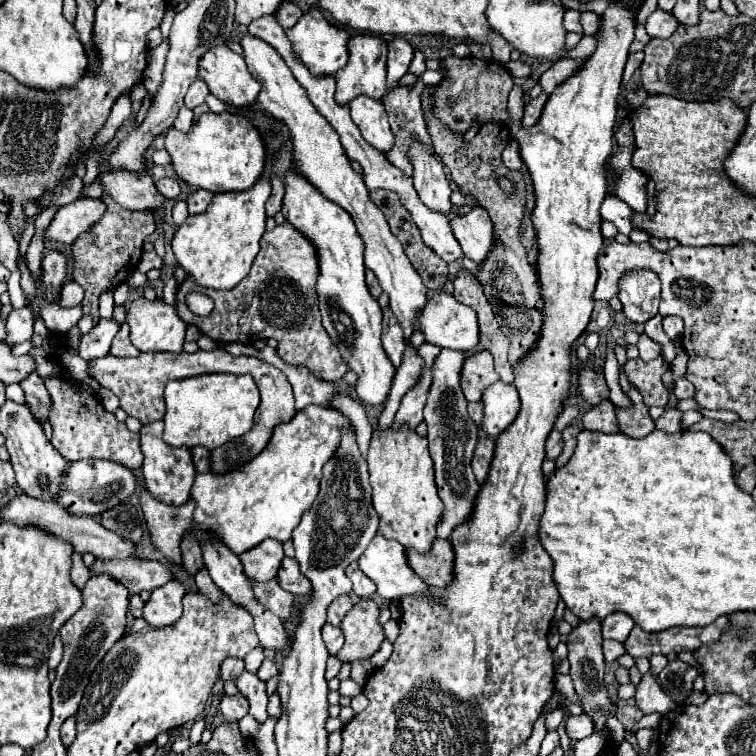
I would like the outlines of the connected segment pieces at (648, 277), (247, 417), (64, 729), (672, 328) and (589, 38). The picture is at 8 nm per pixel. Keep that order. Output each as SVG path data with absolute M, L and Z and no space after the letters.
M649 270L628 271L621 277L617 297L623 303L627 319L635 323L647 323L651 317L657 315L659 309L659 277Z
M223 373L199 375L199 377L167 383L165 403L167 403L167 413L165 413L165 437L163 439L167 445L171 447L203 445L207 449L215 449L235 437L245 435L253 427L253 413L259 407L259 389L251 375L227 375L227 373L225 375Z
M75 715L69 717L63 725L61 725L61 741L69 747L75 739Z
M665 317L663 319L663 329L675 341L683 335L683 319L681 317Z
M585 35L575 48L568 50L565 57L571 57L572 59L586 58L593 53L597 43L598 41L594 35Z

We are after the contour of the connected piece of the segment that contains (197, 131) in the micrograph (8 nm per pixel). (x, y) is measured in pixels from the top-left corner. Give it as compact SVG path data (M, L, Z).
M207 113L187 133L171 127L165 137L165 147L173 157L175 173L183 181L213 193L251 189L261 179L267 163L263 135L251 119L235 113Z

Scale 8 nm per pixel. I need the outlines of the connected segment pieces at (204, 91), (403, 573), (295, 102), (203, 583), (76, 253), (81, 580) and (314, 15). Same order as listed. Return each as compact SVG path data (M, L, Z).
M195 79L193 85L189 87L187 95L185 95L185 105L189 109L195 109L197 105L205 103L205 97L209 95L209 89L207 89L207 83L203 79Z
M383 535L373 537L373 541L365 549L365 553L359 557L359 569L363 569L363 573L375 581L379 597L383 597L387 601L399 601L399 599L403 599L407 595L423 595L423 597L427 597L427 601L431 605L443 605L445 603L443 599L433 597L431 595L431 585L421 581L421 577L411 569L411 565L407 565L405 547L399 545L397 541L385 539Z
M245 35L241 39L241 45L245 49L247 69L249 69L249 73L253 73L253 77L261 85L261 93L259 93L257 101L253 103L253 107L257 111L261 111L269 117L281 119L289 125L291 141L293 141L293 171L303 175L305 179L309 179L321 195L325 195L329 201L341 205L353 217L357 231L365 243L365 267L377 275L383 291L389 295L389 307L403 329L405 345L407 345L405 353L403 353L403 363L395 373L389 399L379 417L379 429L387 429L387 427L391 427L391 421L401 405L401 399L405 397L405 393L409 389L413 389L417 385L419 377L423 375L423 357L419 357L417 347L411 345L409 337L415 331L415 321L419 317L419 309L423 309L423 305L427 303L427 287L423 285L419 273L415 273L415 269L411 267L411 261L407 261L407 255L403 253L399 239L391 233L383 213L371 203L363 177L351 169L351 161L345 155L345 149L339 141L337 131L311 105L305 89L297 83L297 79L285 65L283 57L279 57L279 53L269 43L255 39L251 35Z
M205 567L199 569L199 573L195 573L195 581L197 581L199 591L207 593L209 599L215 599L215 601L219 599L219 589L213 585L213 581L211 581L211 577L209 577L209 573L207 573Z
M103 195L103 201L107 203L105 215L87 233L79 235L73 243L73 259L75 259L73 281L85 289L83 309L85 313L93 315L95 323L99 321L99 293L115 289L119 283L123 283L127 277L133 275L143 255L143 241L155 231L153 211L123 209L113 199L107 199L107 195Z
M74 552L72 561L70 571L71 580L76 587L82 590L86 582L90 579L89 570L83 562L82 553Z
M317 9L307 11L295 27L287 29L287 37L291 39L299 59L309 67L313 75L335 75L339 69L343 69L343 65L347 65L347 41L351 39L351 35L345 29L339 29L329 23Z

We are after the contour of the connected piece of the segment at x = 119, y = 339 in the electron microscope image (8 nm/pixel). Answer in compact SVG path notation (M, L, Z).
M127 323L121 325L119 333L115 335L115 339L113 339L113 343L111 343L111 351L109 351L109 353L115 355L115 357L135 357L135 355L141 353L139 349L135 349L135 345L131 345Z

